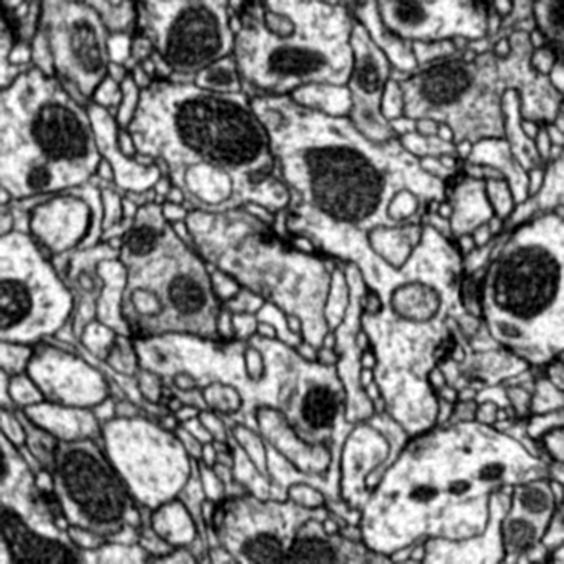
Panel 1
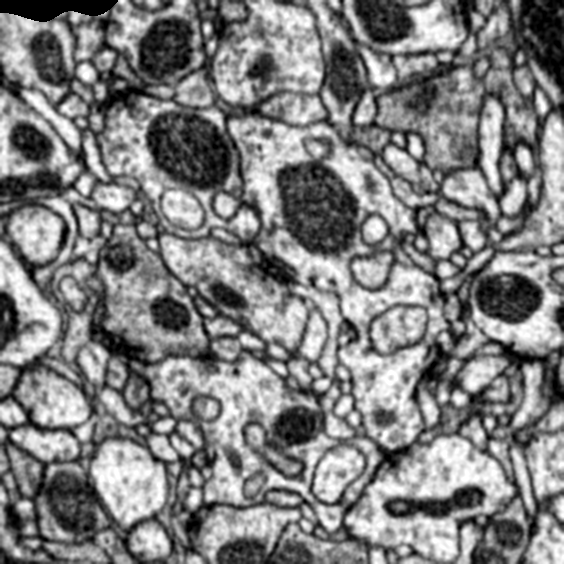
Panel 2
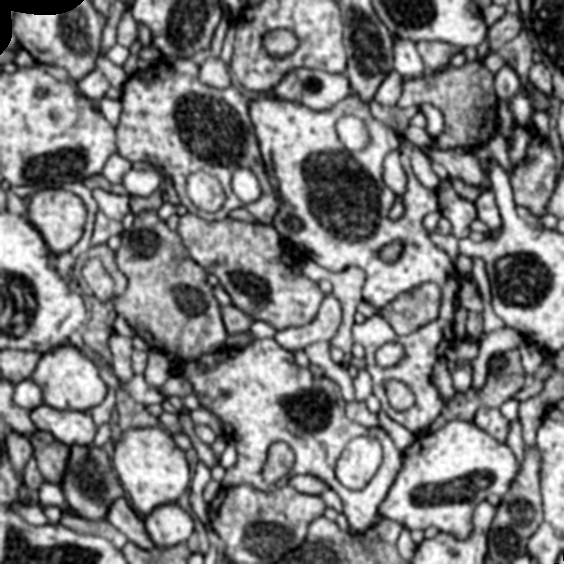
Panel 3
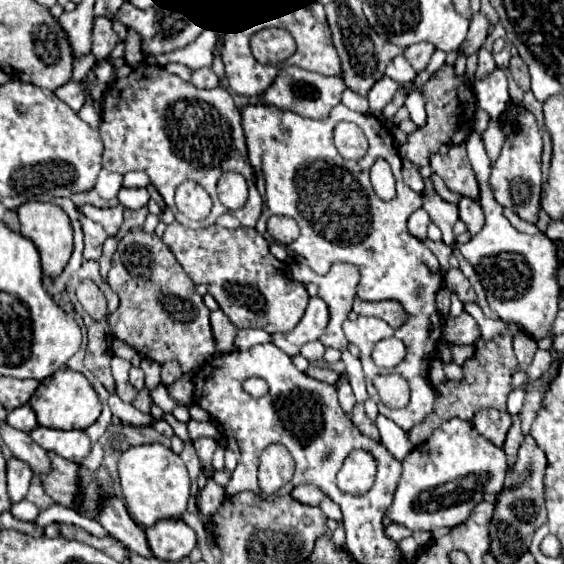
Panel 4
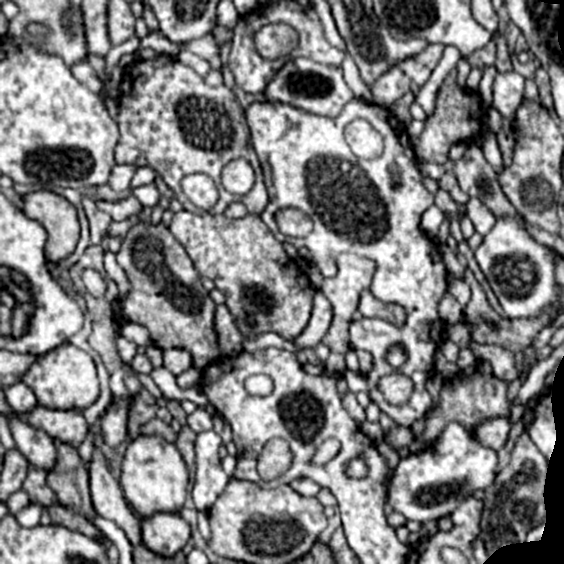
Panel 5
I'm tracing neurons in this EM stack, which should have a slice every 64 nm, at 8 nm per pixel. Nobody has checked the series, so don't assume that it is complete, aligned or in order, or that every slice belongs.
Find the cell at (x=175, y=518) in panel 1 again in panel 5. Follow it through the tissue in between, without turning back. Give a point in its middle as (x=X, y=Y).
(x=166, y=536)

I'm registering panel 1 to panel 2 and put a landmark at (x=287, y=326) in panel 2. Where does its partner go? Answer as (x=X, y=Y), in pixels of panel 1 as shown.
(x=307, y=295)

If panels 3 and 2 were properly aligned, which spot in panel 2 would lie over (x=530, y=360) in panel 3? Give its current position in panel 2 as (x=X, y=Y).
(x=513, y=366)

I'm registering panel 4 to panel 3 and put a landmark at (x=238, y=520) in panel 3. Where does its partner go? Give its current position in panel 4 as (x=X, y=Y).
(x=241, y=531)

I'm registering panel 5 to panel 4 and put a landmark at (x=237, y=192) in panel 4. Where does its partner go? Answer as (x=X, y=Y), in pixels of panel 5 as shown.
(x=247, y=183)

